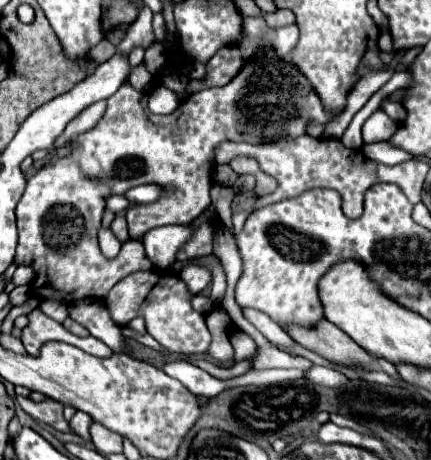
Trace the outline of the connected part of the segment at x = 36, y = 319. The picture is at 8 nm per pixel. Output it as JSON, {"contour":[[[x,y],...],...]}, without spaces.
{"contour":[[[34,309],[28,315],[28,319],[30,319],[30,323],[22,331],[22,343],[24,343],[24,347],[30,355],[38,355],[40,347],[48,341],[64,341],[64,343],[70,343],[70,345],[84,351],[84,339],[82,337],[72,335],[70,331],[64,329],[62,323],[58,323],[54,319],[48,319],[42,311]]]}

